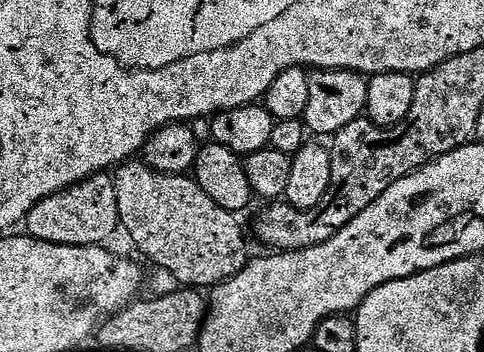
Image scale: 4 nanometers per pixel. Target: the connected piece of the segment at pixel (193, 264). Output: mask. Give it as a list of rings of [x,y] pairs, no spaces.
[[[129,160],[114,174],[118,188],[118,208],[123,229],[128,229],[132,242],[153,262],[188,288],[215,288],[222,282],[229,282],[238,272],[242,272],[250,261],[248,238],[240,227],[241,220],[235,213],[220,207],[197,179],[192,176],[163,174],[151,170],[143,160]]]

